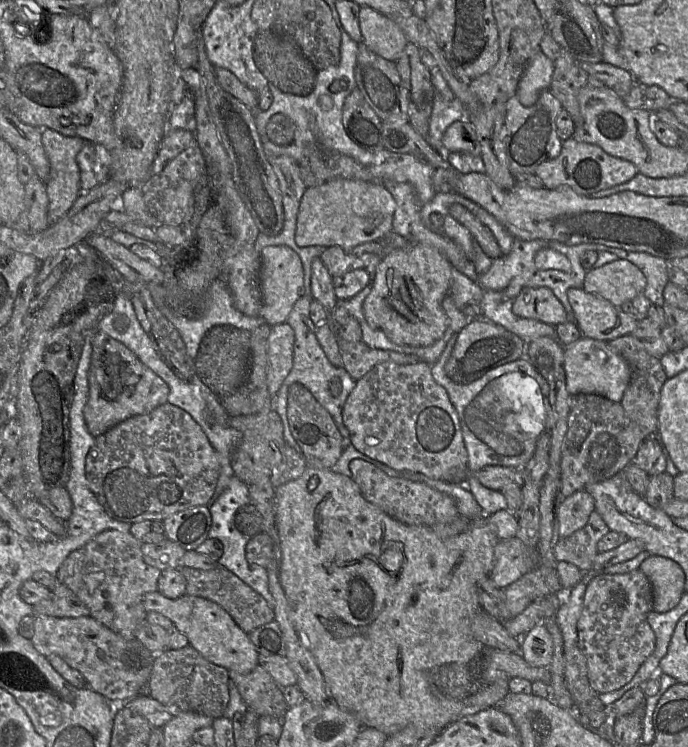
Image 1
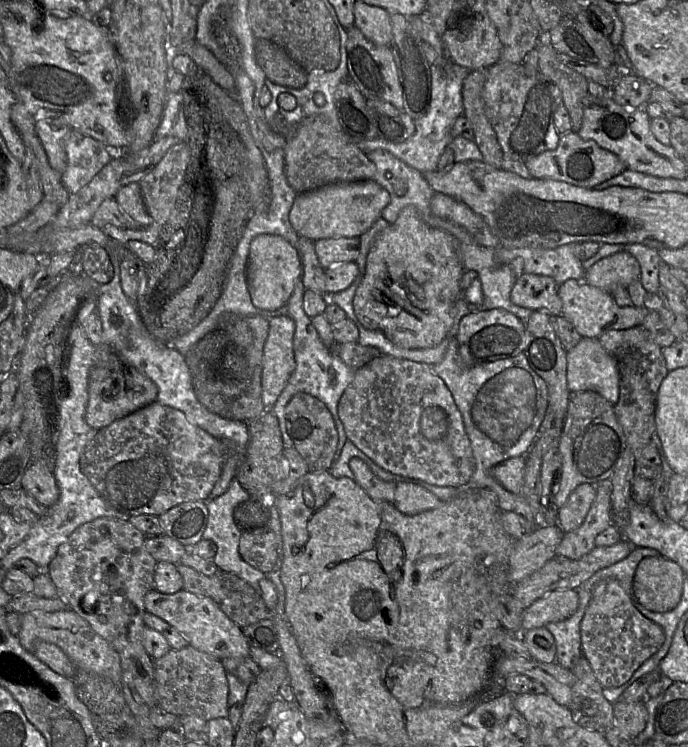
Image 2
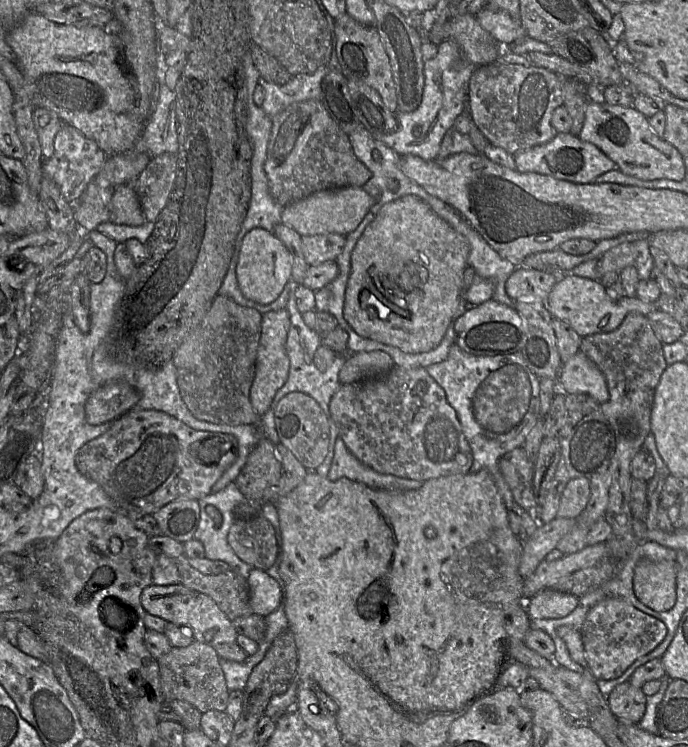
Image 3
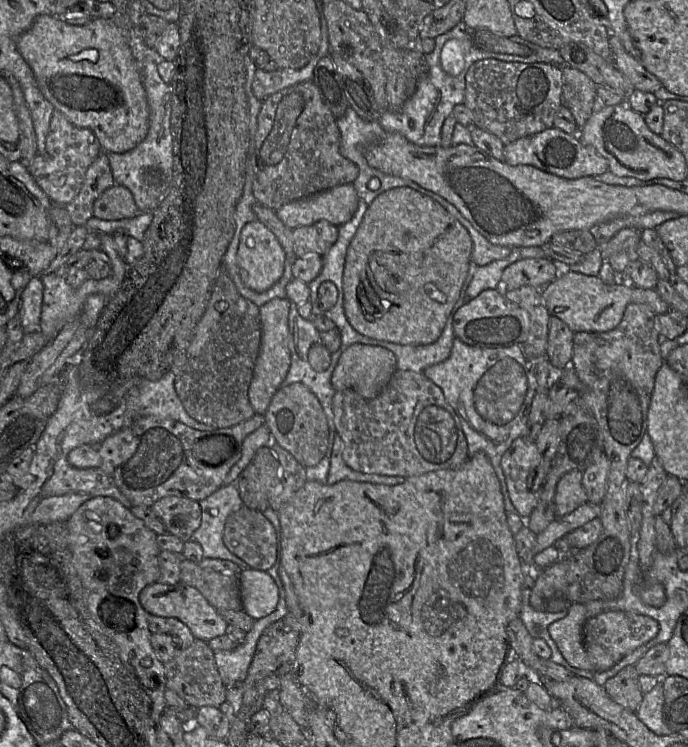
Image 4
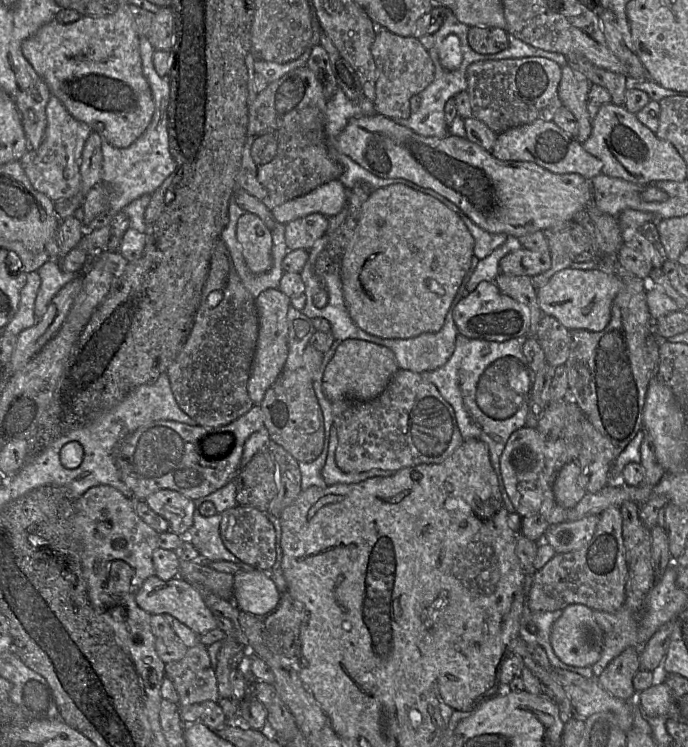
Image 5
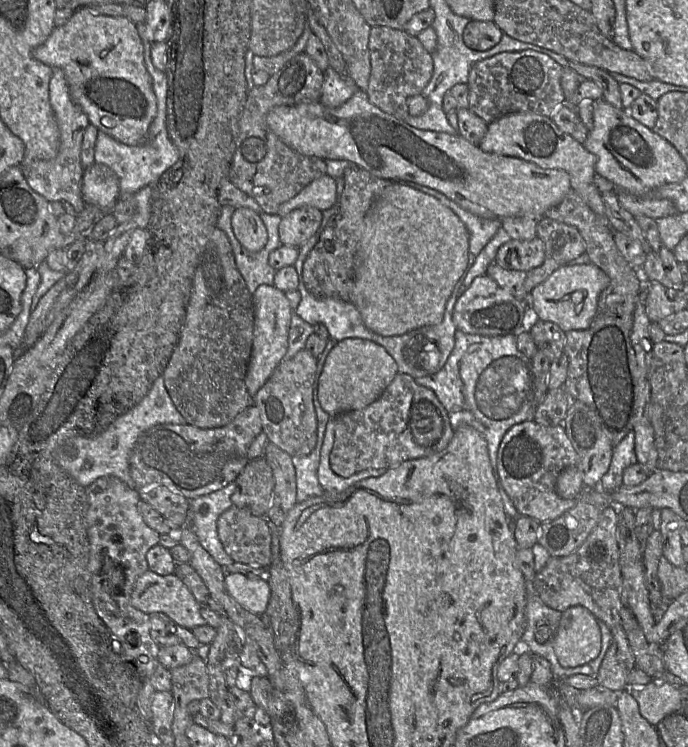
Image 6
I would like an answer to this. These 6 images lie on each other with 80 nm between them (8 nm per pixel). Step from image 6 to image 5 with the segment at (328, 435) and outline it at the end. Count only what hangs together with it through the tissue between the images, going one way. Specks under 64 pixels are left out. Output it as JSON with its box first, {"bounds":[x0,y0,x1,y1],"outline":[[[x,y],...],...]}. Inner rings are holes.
{"bounds":[321,424,395,486],"outline":[[[333,424],[330,429],[330,437],[328,442],[328,453],[325,464],[321,470],[321,475],[324,479],[326,486],[334,485],[337,483],[357,483],[368,478],[374,477],[388,477],[394,474],[395,471],[372,469],[360,473],[345,473],[339,469],[335,463],[335,451],[338,445],[337,430]]]}

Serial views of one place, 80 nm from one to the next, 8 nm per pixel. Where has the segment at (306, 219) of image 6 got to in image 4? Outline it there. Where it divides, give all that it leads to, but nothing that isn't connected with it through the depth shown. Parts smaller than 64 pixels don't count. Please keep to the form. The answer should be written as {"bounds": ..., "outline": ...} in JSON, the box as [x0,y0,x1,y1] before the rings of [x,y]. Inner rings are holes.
{"bounds":[292,220,338,257],"outline":[[[326,220],[292,230],[294,252],[297,257],[316,253],[321,257],[333,246],[338,238],[338,227]]]}

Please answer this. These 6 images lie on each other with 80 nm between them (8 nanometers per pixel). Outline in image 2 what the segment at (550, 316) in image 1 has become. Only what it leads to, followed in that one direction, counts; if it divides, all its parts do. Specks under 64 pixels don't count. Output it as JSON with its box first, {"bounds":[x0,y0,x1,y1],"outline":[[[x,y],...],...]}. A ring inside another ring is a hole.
{"bounds":[510,274,562,317],"outline":[[[520,274],[511,290],[510,299],[512,303],[532,311],[543,311],[552,317],[561,316],[562,301],[558,296],[558,285],[552,277],[536,274]]]}

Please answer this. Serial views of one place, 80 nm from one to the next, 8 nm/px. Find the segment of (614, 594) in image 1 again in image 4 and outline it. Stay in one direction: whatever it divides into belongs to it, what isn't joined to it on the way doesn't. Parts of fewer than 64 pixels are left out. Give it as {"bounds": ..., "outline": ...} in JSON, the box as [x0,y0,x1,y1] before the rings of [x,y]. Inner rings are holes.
{"bounds":[583,610,659,672],"outline":[[[612,610],[588,618],[583,627],[583,638],[584,647],[594,664],[594,672],[611,669],[623,657],[652,640],[659,628],[655,619],[633,612]]]}

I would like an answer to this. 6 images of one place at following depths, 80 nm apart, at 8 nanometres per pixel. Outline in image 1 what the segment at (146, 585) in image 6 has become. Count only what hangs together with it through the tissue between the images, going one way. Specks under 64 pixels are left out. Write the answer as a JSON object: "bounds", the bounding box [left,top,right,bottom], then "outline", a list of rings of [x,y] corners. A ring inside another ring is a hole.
{"bounds":[143,591,259,674],"outline":[[[156,591],[145,594],[143,606],[147,613],[157,612],[167,617],[172,622],[173,627],[186,636],[188,644],[207,661],[222,666],[228,671],[241,674],[250,673],[259,665],[259,653],[248,635],[216,603],[187,594],[176,599],[169,599]]]}

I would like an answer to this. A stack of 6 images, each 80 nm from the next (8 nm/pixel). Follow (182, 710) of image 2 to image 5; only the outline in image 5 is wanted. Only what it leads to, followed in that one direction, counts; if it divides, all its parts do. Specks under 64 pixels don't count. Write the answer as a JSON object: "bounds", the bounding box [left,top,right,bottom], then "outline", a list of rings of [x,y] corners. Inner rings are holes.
{"bounds":[165,643,218,707],"outline":[[[200,643],[188,648],[182,659],[165,664],[165,677],[170,679],[178,693],[179,707],[218,701],[215,670],[207,647]]]}

